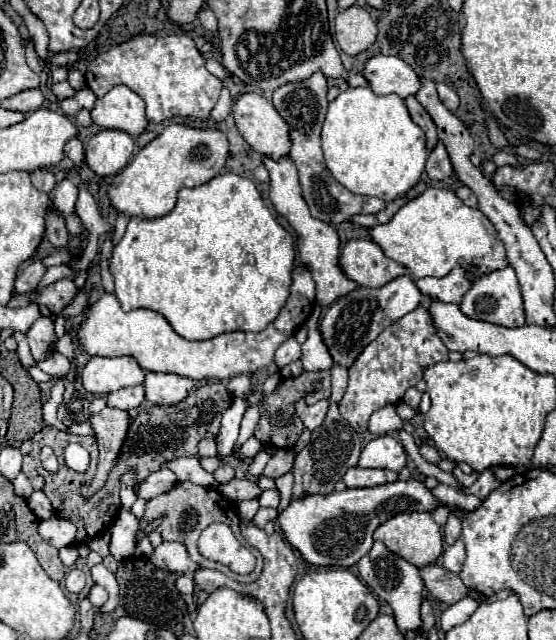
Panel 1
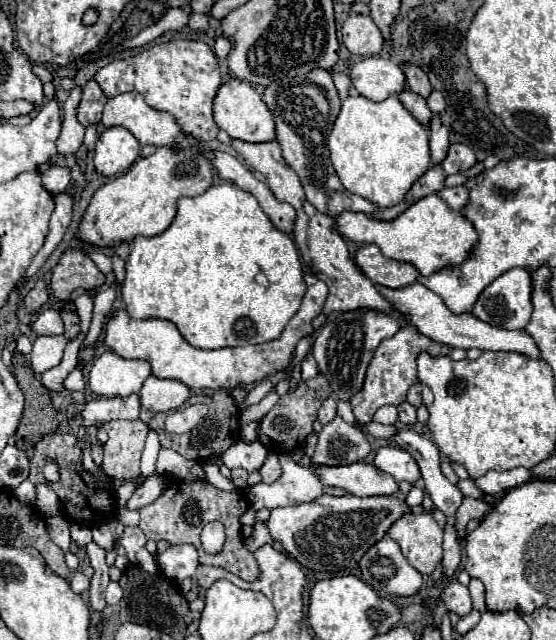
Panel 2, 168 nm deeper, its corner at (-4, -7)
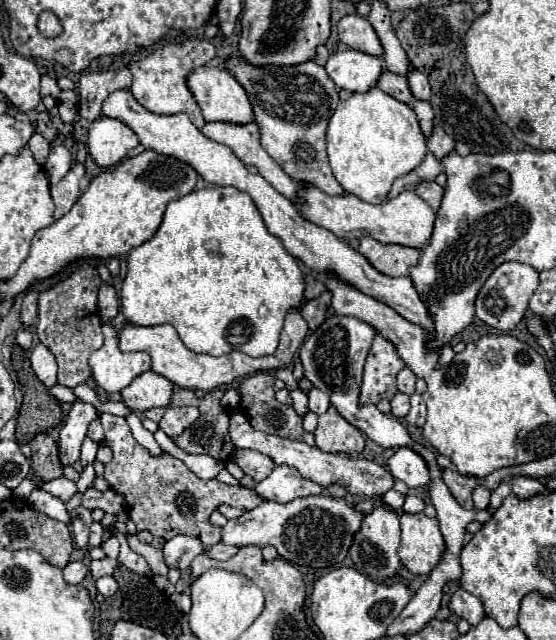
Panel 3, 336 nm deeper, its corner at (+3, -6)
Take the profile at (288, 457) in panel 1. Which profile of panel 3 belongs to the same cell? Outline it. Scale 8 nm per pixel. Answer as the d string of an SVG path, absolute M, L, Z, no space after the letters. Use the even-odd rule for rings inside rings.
M236 450L232 454L232 460L244 470L244 474L252 476L256 482L262 482L276 468L270 456L256 450Z

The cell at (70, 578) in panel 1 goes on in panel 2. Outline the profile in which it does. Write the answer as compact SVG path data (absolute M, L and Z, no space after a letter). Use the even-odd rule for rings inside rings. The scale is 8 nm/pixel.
M75 571L71 577L69 577L69 583L71 583L71 589L75 593L83 593L87 587L89 587L89 577L83 573L83 571Z

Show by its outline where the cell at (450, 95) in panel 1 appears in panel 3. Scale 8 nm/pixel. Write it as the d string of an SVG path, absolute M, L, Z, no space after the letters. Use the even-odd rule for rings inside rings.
M418 70L410 72L408 84L410 84L410 90L412 90L412 94L414 94L416 100L430 100L432 92L430 92L430 84L428 84L428 80L426 80L424 74L420 74Z

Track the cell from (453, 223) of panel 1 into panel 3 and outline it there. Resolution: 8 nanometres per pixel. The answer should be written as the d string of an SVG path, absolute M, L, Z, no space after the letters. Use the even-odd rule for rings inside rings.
M300 184L300 196L304 196L304 204L300 204L300 212L306 220L314 222L316 226L322 226L336 234L340 240L352 240L362 238L370 234L374 240L382 244L400 244L408 248L426 248L434 230L436 212L426 204L418 194L414 192L402 192L392 200L386 200L382 204L368 204L352 194L346 196L328 196L322 190Z

